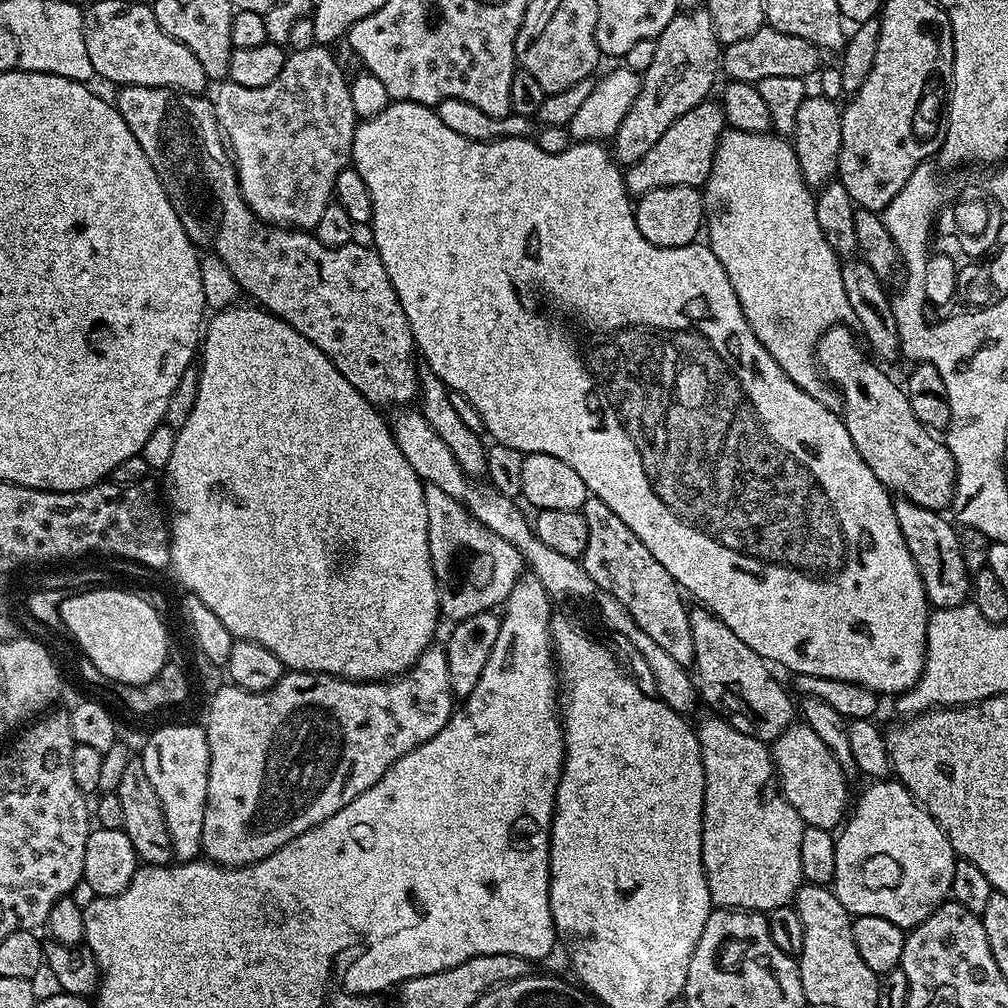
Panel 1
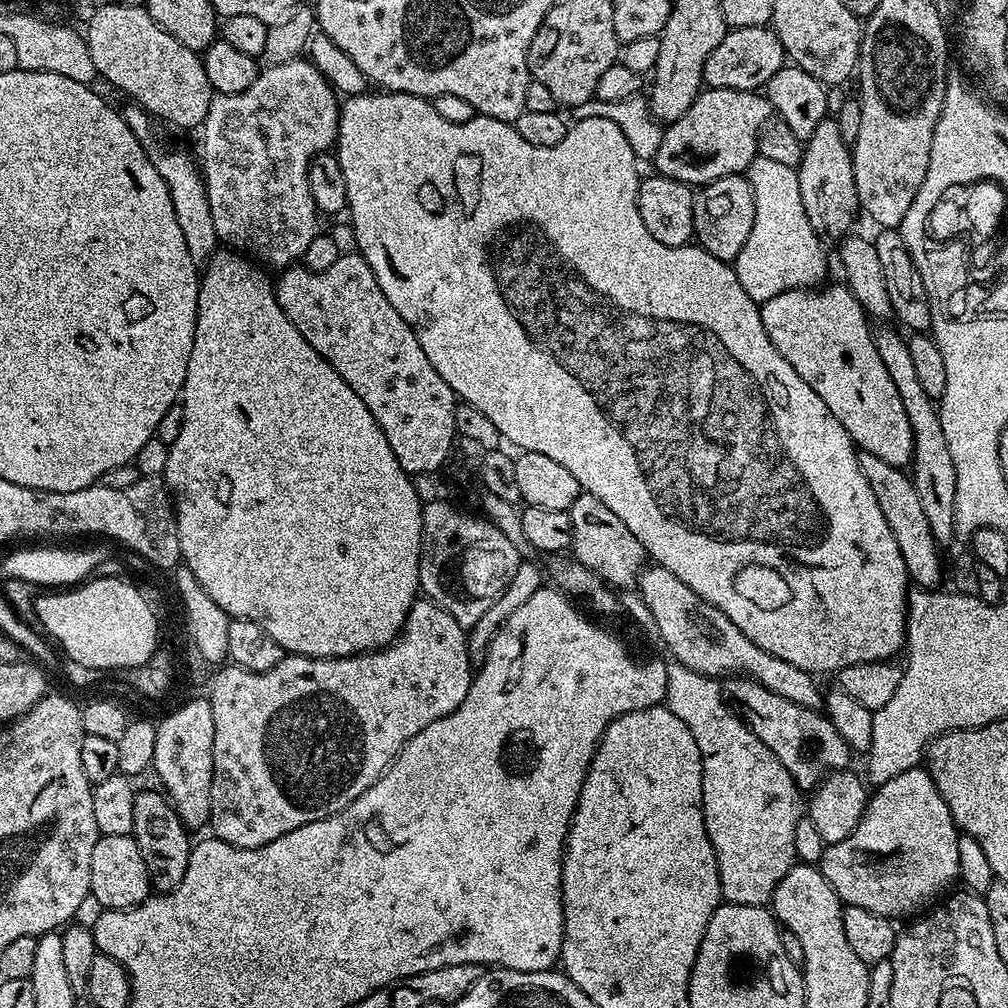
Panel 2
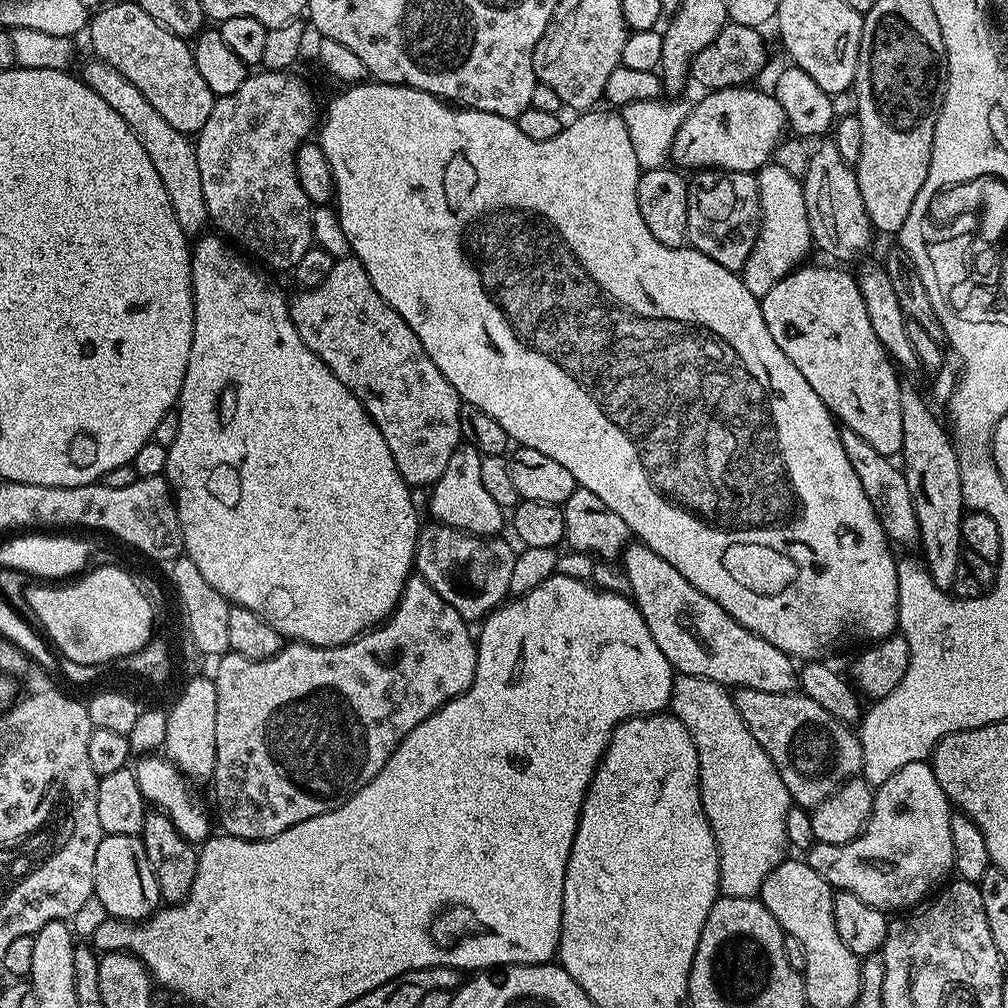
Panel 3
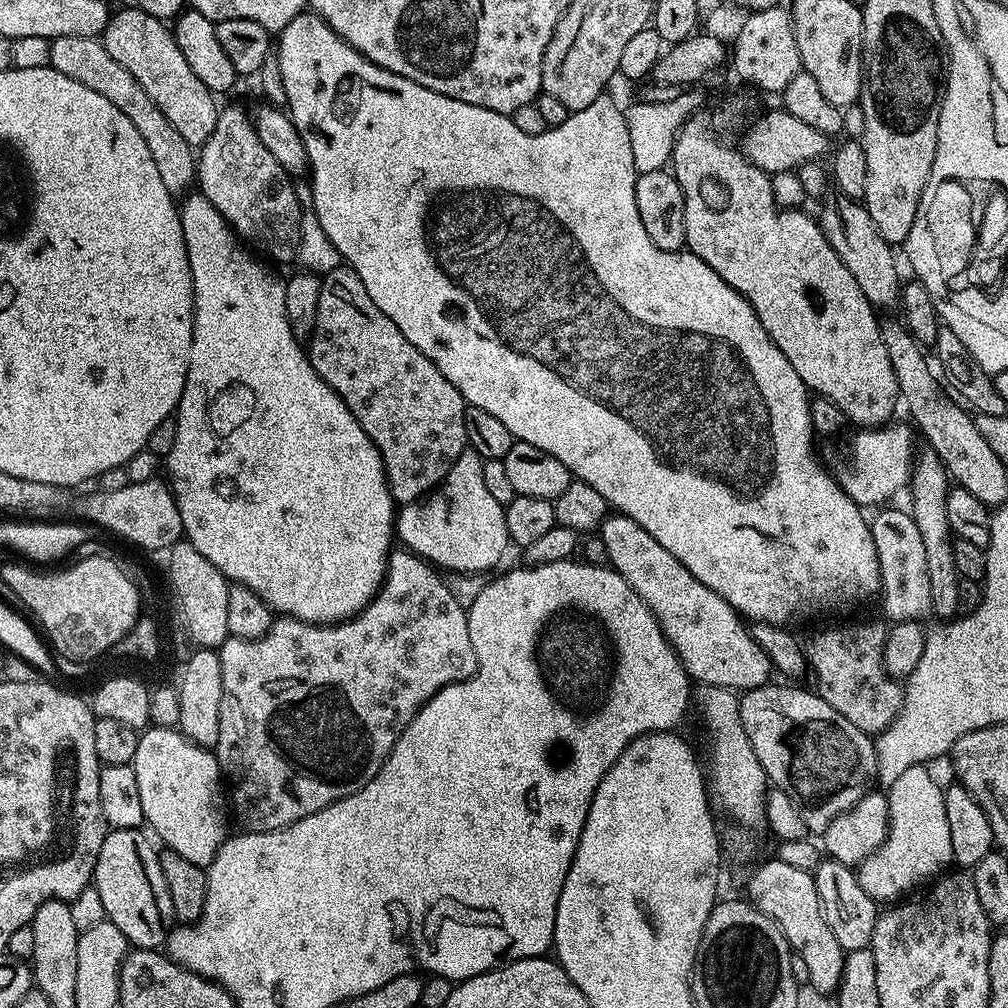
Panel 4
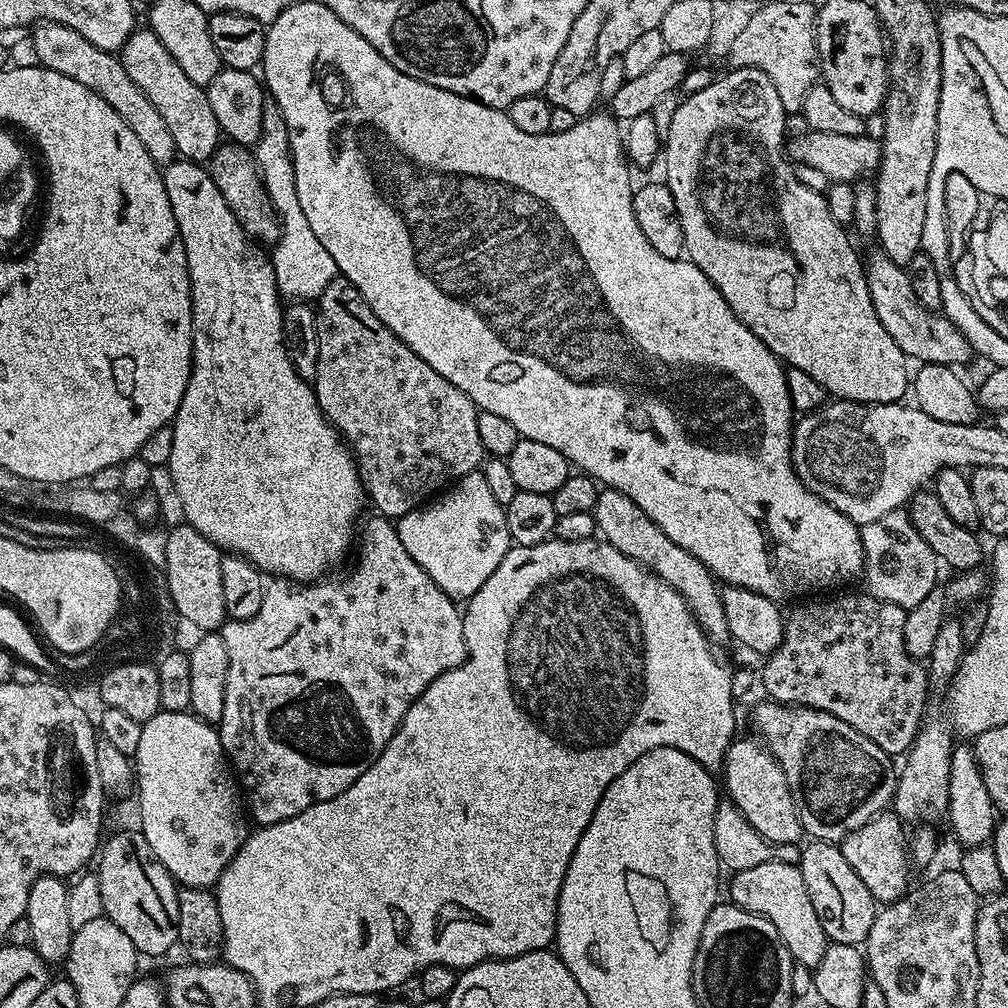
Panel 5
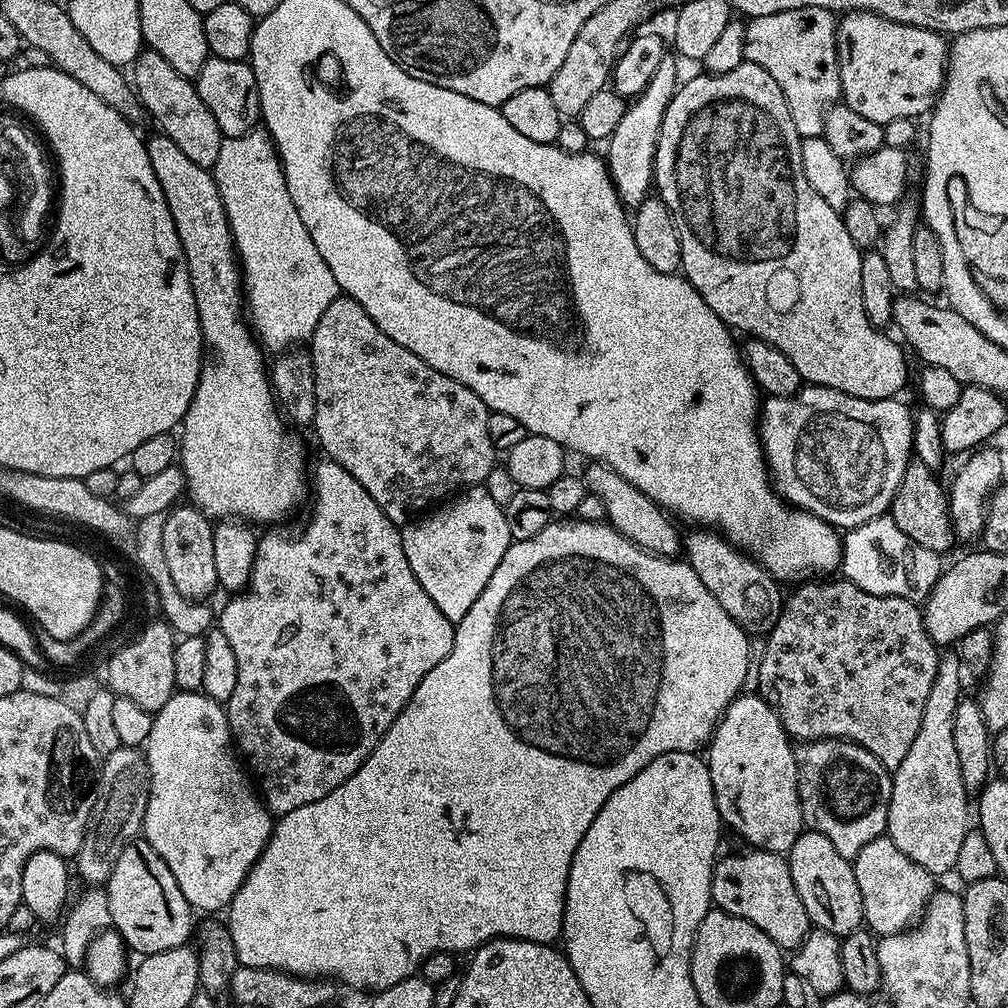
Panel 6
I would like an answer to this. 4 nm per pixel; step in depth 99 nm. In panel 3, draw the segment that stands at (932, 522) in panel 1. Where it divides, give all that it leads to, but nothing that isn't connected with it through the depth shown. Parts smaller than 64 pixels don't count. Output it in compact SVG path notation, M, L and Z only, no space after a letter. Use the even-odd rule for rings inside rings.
M841 427L839 436L842 450L846 450L846 458L850 458L850 466L854 466L854 474L858 474L858 482L862 482L862 490L866 490L866 498L870 498L870 506L874 506L874 514L889 541L896 543L897 540L900 544L908 544L912 540L913 543L920 531L903 471L897 465L895 468L889 457L878 454L878 450L874 450L866 438L854 434L854 430Z

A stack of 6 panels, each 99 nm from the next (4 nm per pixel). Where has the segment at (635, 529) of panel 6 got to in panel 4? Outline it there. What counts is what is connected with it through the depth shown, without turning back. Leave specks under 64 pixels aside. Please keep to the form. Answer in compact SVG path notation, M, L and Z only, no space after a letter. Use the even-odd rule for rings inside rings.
M610 514L600 523L599 536L608 555L607 563L615 572L622 574L622 578L626 578L628 585L640 595L648 608L654 606L654 610L658 610L657 616L662 616L660 626L666 626L664 634L670 634L670 638L674 638L673 644L678 644L676 652L684 654L684 666L690 666L689 677L700 674L700 682L713 684L712 640L716 636L718 642L728 646L720 656L724 662L716 662L718 686L720 682L728 682L730 689L747 690L769 683L771 676L768 675L774 672L772 660L753 637L746 638L747 632L740 630L730 602L714 594L714 590L702 586L702 582L698 582L698 578L694 578L694 574L690 574L690 570L686 570L686 566L682 566L670 550L662 550L662 542L646 534L634 518L619 514ZM704 666L708 674L702 674Z

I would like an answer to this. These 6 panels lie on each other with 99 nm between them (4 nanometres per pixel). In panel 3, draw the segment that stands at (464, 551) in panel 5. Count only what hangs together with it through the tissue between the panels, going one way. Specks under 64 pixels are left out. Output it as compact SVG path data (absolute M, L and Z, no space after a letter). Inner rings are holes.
M461 443L450 454L450 463L446 470L437 478L436 483L431 485L432 497L428 500L428 508L432 511L433 521L445 524L450 528L457 528L460 532L467 532L470 536L479 538L492 538L496 532L505 531L506 512L490 498L486 486L482 486L482 462L478 450L474 446Z

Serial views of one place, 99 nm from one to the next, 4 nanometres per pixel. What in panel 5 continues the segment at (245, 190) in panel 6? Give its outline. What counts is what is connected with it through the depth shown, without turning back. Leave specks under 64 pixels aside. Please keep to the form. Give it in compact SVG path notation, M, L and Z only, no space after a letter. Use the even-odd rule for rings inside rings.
M265 95L264 97L262 136L254 146L254 155L258 161L264 188L280 218L280 238L270 252L274 278L280 295L288 302L319 301L326 286L330 286L332 279L338 275L336 263L334 258L330 258L330 254L326 254L326 246L318 242L314 230L310 230L310 222L306 222L306 214L302 214L302 206L298 202L298 186L294 182L292 151L288 145L286 122L273 96Z

